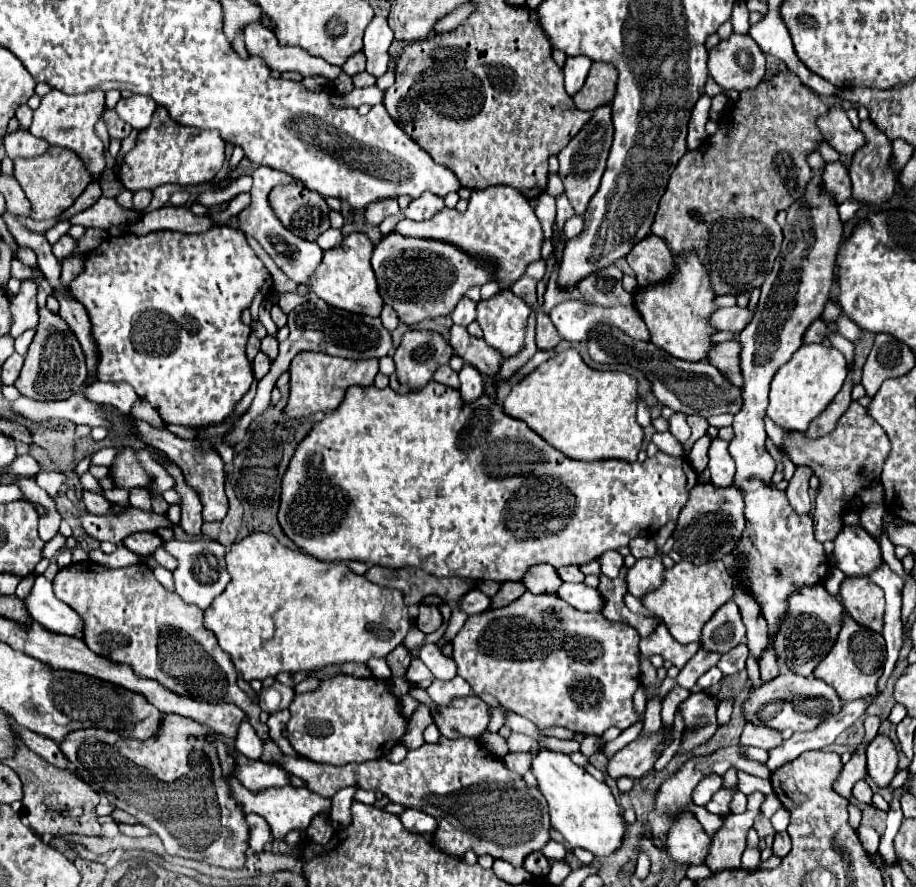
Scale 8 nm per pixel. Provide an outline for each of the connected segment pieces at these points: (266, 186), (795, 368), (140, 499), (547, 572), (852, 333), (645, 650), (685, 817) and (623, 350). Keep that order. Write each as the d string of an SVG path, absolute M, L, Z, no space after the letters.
M256 167L252 171L252 189L250 189L250 195L252 195L252 203L238 215L238 223L240 223L240 229L254 237L262 247L264 251L274 259L274 263L290 277L294 279L296 283L304 283L308 281L308 277L314 273L314 269L318 267L320 259L322 259L322 249L316 245L316 243L310 243L306 239L300 239L296 237L294 233L290 233L282 221L274 215L270 203L268 203L268 193L272 191L272 187L284 183L284 181L292 181L292 177L284 177L284 173L276 173L276 169L268 169L268 167Z
M822 343L802 345L792 355L792 359L786 365L782 365L774 375L770 387L770 405L766 409L766 415L784 429L806 431L810 421L816 419L836 397L846 379L846 373L848 373L848 363L838 349Z
M134 489L130 493L130 501L132 501L132 507L150 513L150 493L146 489Z
M548 563L532 565L532 567L526 571L522 583L524 583L526 589L532 591L532 593L554 593L554 591L562 585L556 569L554 569L552 565L548 565Z
M840 315L838 321L836 321L836 329L840 331L840 335L844 335L846 339L850 339L852 343L858 343L858 337L860 337L860 329L856 323L848 321L846 315Z
M660 621L660 625L654 629L654 633L648 639L640 639L640 653L644 657L650 657L654 653L662 655L666 661L674 663L678 669L682 669L698 651L698 643L680 645L666 629L666 625Z
M682 813L672 825L666 841L668 853L684 865L700 865L708 853L710 837L692 813Z
M600 323L588 331L588 355L592 357L592 361L602 365L628 363L636 367L650 381L654 397L662 405L674 411L682 411L686 415L710 417L710 415L722 415L722 413L736 415L742 407L742 387L732 385L714 365L680 361L664 353L656 345L652 345L652 341L636 341L628 337L622 329L618 329L612 323Z

